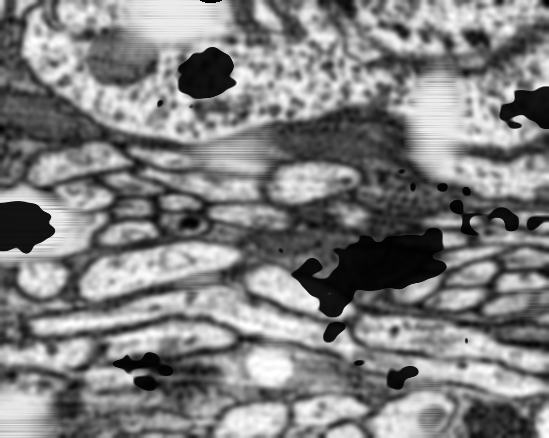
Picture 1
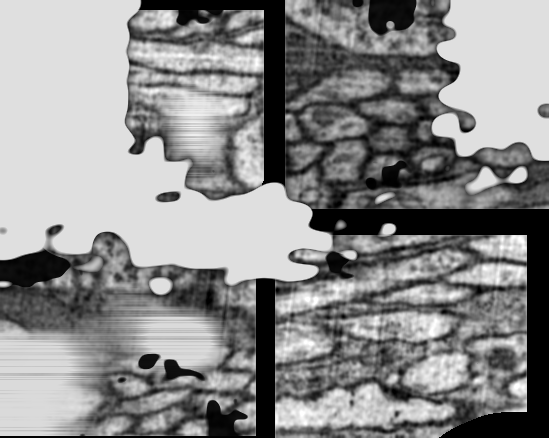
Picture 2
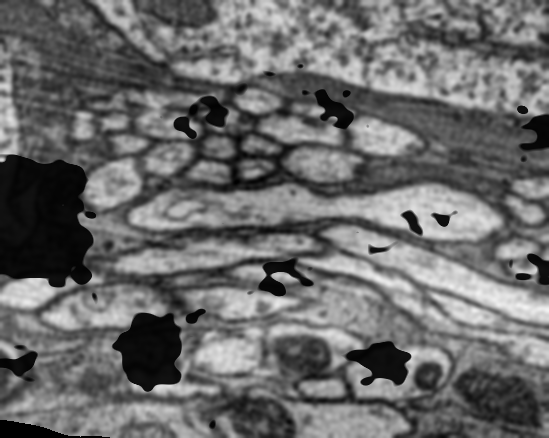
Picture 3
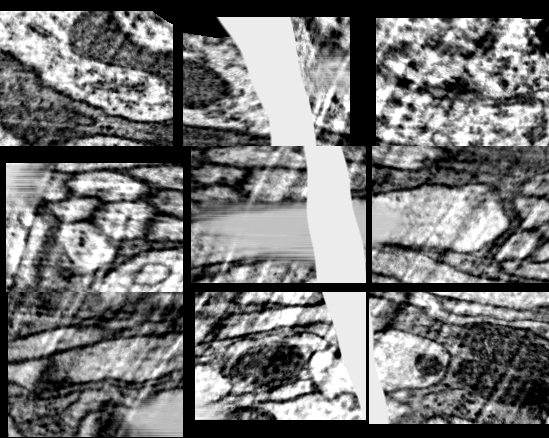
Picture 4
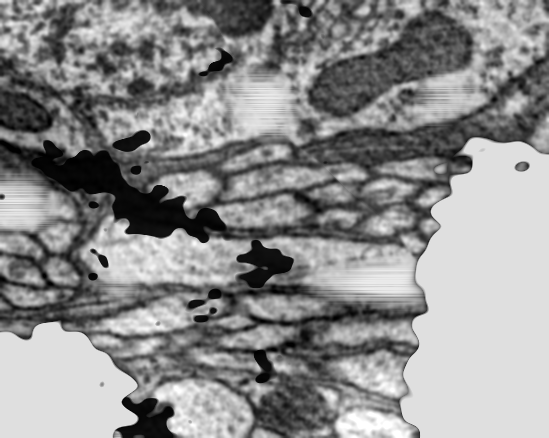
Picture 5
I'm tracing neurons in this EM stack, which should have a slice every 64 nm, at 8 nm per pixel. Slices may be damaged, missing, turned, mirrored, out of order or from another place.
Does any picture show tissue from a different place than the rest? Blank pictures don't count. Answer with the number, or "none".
none

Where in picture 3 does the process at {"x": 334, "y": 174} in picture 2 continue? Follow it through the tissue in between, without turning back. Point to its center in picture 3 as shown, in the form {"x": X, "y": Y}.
{"x": 167, "y": 159}

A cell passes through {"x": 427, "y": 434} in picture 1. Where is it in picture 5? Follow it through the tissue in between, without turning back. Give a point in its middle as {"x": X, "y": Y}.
{"x": 204, "y": 410}

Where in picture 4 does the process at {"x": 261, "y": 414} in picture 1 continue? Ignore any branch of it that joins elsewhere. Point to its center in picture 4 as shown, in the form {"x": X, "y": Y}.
{"x": 115, "y": 430}

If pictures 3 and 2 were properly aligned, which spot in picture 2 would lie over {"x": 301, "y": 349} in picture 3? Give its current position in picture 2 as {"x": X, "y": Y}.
{"x": 494, "y": 356}

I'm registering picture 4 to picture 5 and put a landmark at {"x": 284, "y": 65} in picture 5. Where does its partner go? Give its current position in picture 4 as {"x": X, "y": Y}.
{"x": 303, "y": 39}

